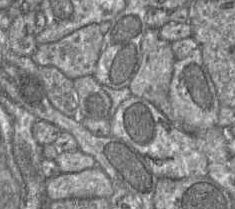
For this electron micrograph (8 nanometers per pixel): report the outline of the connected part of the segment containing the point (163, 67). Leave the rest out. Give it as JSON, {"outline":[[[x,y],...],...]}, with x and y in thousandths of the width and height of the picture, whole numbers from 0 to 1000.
{"outline":[[[630,134],[600,201],[591,330],[549,402],[570,459],[613,469],[672,512],[719,478],[719,421],[753,287],[728,206],[689,187],[672,144]]]}

